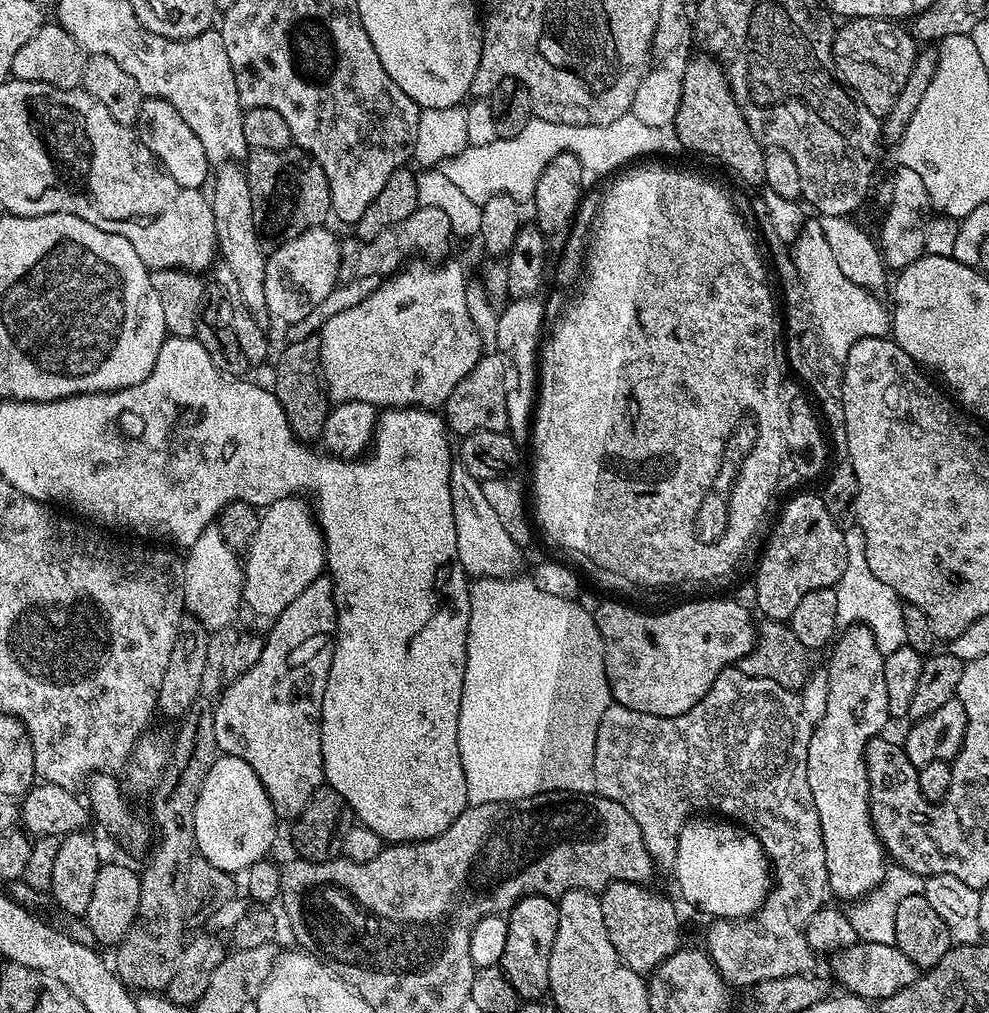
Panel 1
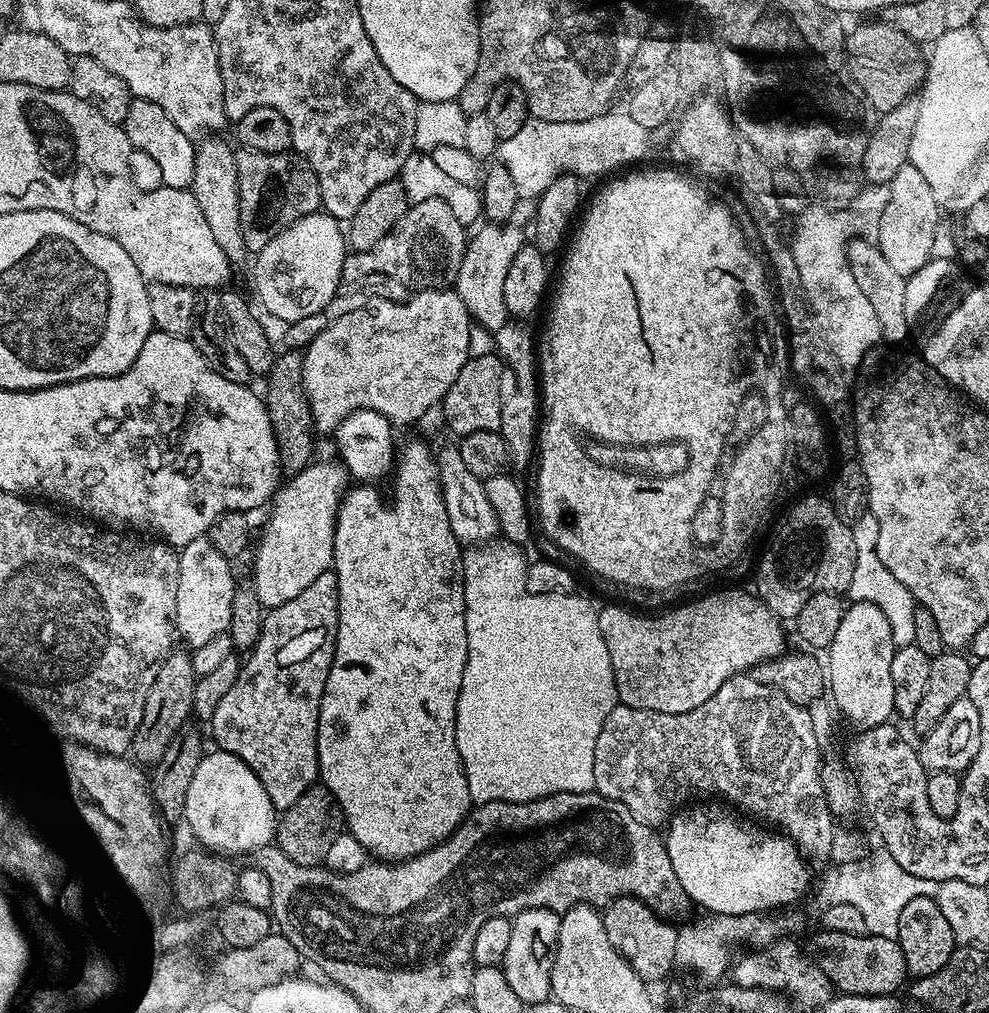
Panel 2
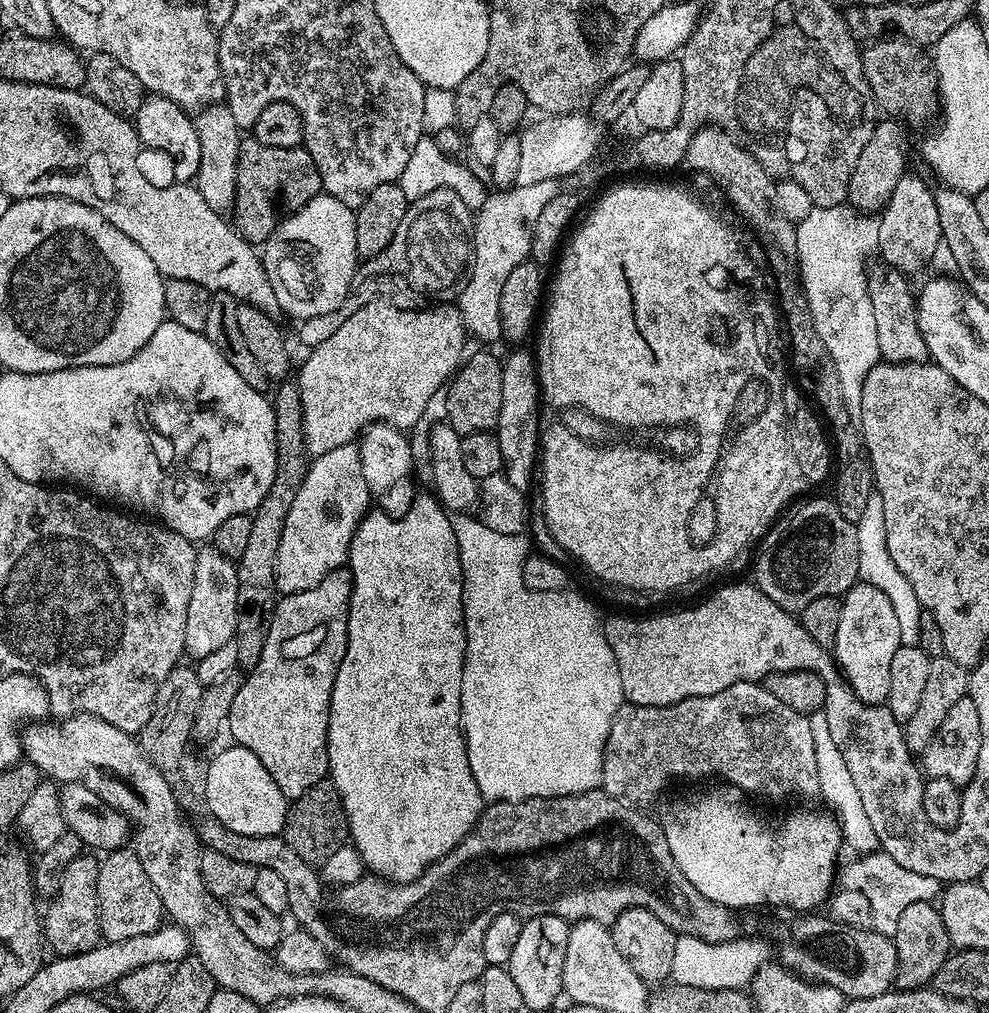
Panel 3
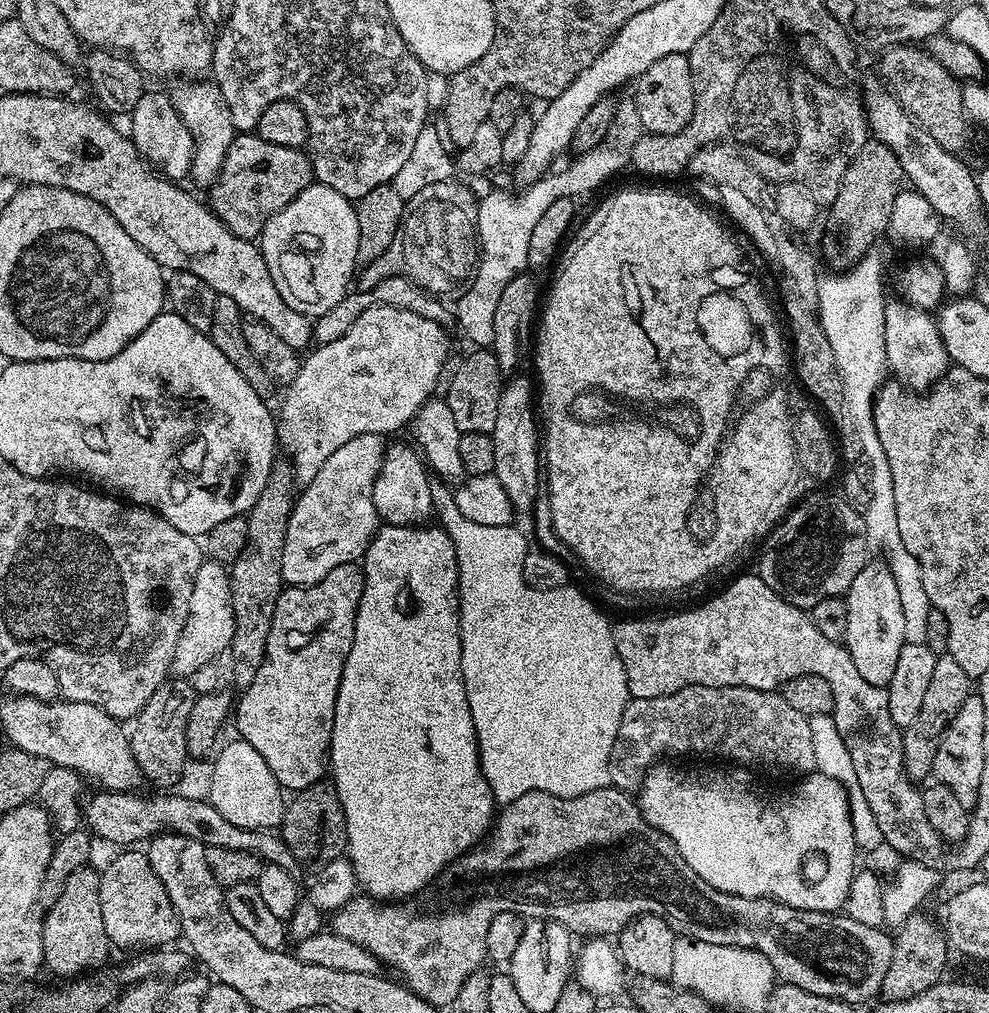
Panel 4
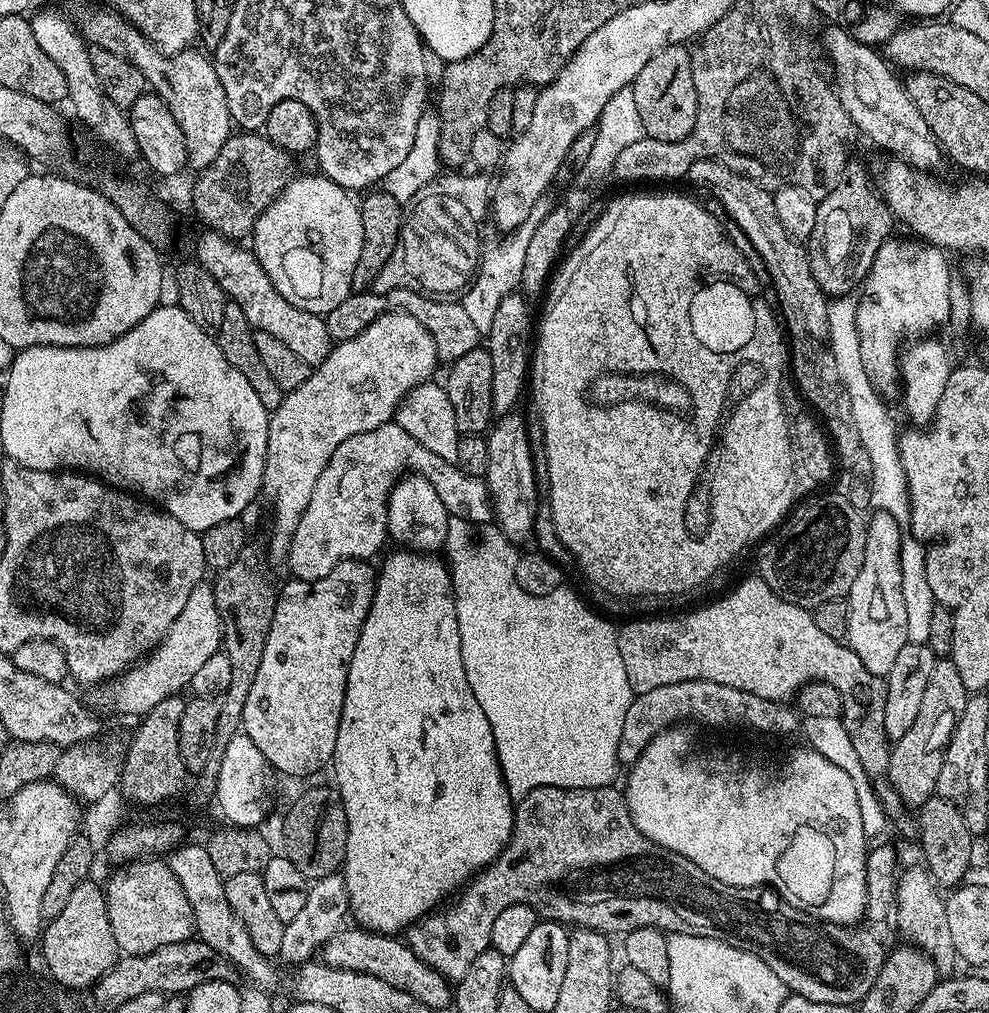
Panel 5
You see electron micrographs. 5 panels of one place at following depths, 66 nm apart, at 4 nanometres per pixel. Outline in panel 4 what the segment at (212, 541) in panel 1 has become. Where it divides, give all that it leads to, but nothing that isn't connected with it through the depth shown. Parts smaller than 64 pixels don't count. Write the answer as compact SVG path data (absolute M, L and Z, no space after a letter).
M208 558L198 566L198 574L194 578L194 590L190 594L190 610L186 614L186 626L182 626L182 634L178 638L178 646L174 650L171 675L176 678L192 677L205 662L210 662L210 658L229 651L232 647L233 638L234 610L232 609L232 595L230 594L230 572L225 565Z

